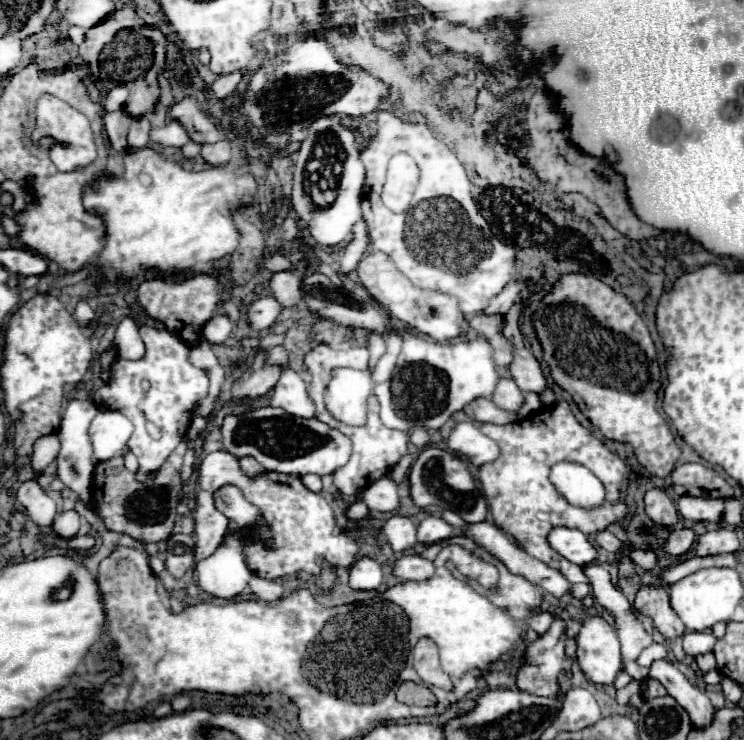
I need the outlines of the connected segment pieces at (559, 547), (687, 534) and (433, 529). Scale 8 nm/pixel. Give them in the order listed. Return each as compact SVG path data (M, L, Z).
M568 527L552 529L548 541L562 557L566 557L576 565L590 565L598 557L598 547L590 541L586 533L578 529L568 529Z
M680 529L680 531L672 531L670 537L668 537L668 543L666 543L666 551L668 555L672 557L678 557L678 555L684 555L692 543L696 541L696 535L692 529Z
M428 515L418 525L418 541L422 545L432 545L432 543L438 543L438 541L444 541L444 539L452 537L452 533L454 533L454 527L438 515Z

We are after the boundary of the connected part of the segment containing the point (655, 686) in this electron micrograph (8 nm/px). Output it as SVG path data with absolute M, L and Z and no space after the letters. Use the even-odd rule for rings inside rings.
M648 677L648 679L644 681L644 685L646 685L646 689L644 689L642 697L644 697L646 701L648 701L648 699L654 699L654 697L664 697L664 695L668 695L668 691L664 689L664 685L662 685L660 681L652 679L652 677Z

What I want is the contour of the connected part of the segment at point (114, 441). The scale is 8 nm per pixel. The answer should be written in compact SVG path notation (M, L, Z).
M100 409L90 425L94 461L106 461L124 453L132 435L132 423L120 411Z

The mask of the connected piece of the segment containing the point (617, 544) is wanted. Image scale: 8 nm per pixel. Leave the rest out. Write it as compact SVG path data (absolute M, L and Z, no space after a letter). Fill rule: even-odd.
M602 531L598 533L596 537L596 545L606 549L606 551L618 551L618 549L624 549L624 545L628 545L626 541L620 541L616 535L612 535L610 531Z

